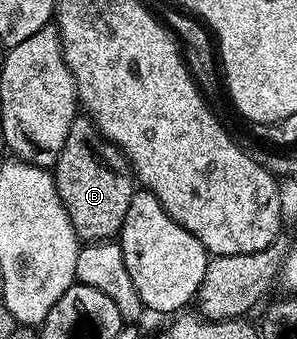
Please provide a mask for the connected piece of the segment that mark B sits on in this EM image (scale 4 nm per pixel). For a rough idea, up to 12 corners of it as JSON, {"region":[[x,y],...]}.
{"region":[[77,134],[51,175],[78,241],[120,233],[135,191]]}

